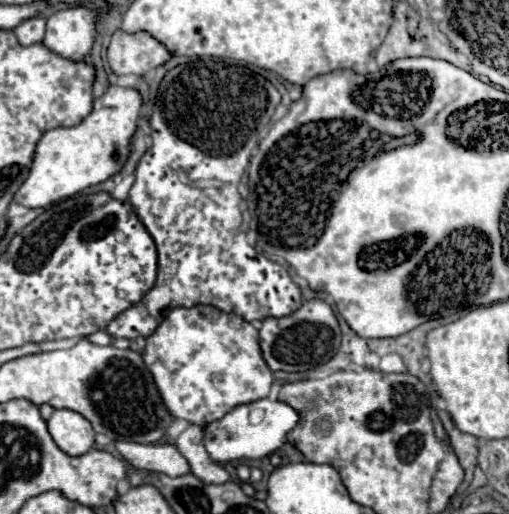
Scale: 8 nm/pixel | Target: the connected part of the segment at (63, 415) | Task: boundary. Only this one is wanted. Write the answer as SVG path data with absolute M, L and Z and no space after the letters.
M70 409L54 411L48 419L48 431L54 443L72 457L84 455L94 447L94 431L92 425L80 413Z

